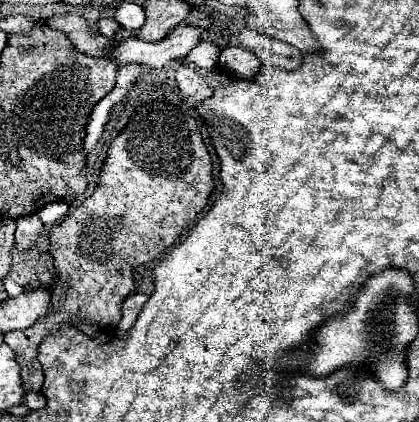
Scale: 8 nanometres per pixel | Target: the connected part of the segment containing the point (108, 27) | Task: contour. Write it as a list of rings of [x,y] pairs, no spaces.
[[[102,18],[102,20],[98,20],[98,34],[110,38],[110,36],[114,36],[118,30],[120,30],[120,24],[118,24],[114,18]]]

